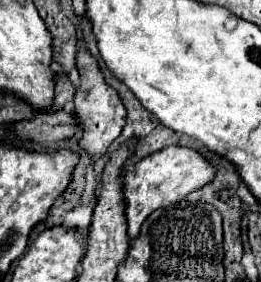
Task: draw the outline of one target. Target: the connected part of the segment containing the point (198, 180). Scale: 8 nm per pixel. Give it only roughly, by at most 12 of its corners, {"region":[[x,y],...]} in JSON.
{"region":[[165,147],[123,175],[129,239],[145,219],[207,185],[193,149]]}

